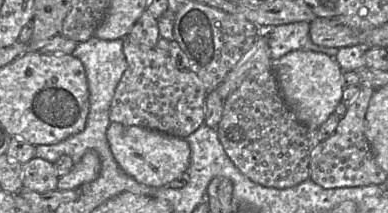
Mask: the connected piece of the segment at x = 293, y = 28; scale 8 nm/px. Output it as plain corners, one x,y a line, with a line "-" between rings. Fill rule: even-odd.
294,22
278,26
258,26
259,36
268,38
271,58
278,61
291,51
309,50
335,57
339,48
316,45
310,38
310,22

